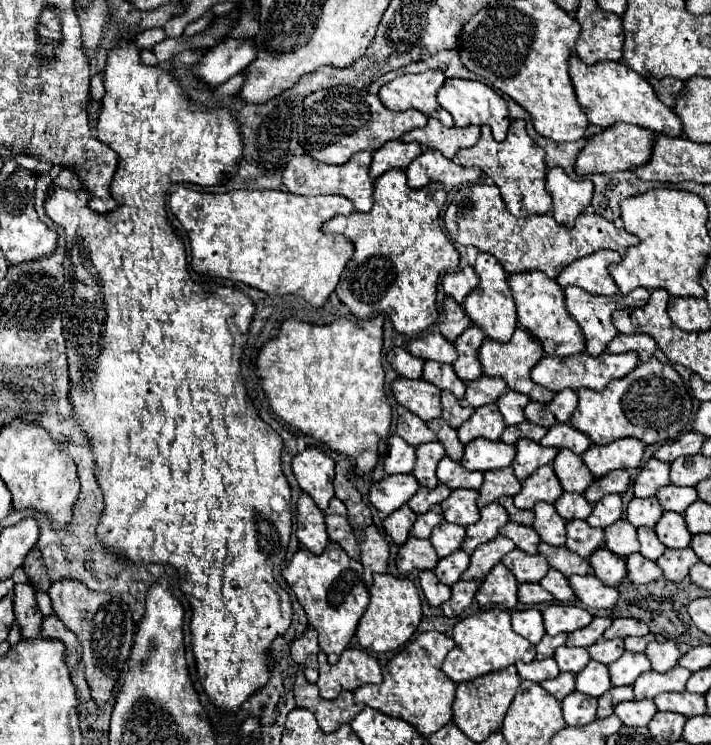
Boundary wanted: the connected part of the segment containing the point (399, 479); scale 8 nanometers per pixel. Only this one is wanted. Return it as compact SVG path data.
M393 474L375 482L369 490L369 502L389 516L397 508L409 502L409 498L419 490L417 480L411 474Z

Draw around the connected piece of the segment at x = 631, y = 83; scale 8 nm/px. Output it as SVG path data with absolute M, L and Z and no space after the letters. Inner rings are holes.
M571 54L569 76L571 76L577 102L581 104L589 124L609 128L611 124L625 122L625 124L647 128L655 134L681 136L681 122L677 114L653 94L653 88L643 76L635 74L635 70L625 66L623 62L609 60L609 62L597 62L597 64L583 64L577 58L577 54Z

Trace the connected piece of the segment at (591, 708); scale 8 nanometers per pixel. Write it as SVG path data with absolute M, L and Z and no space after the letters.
M571 692L567 698L563 698L563 718L567 726L583 726L593 722L597 716L597 698L581 694L581 692Z

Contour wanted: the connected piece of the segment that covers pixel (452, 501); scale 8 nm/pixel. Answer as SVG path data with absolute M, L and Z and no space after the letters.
M465 488L453 490L451 496L445 502L441 502L445 520L453 524L461 524L461 526L469 526L477 522L479 518L479 508L475 504L477 496L479 494L475 490L465 490Z

